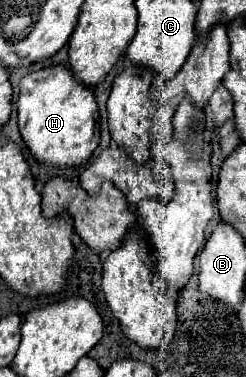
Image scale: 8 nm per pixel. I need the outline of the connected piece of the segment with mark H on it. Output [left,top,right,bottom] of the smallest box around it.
[19,64,99,168]

